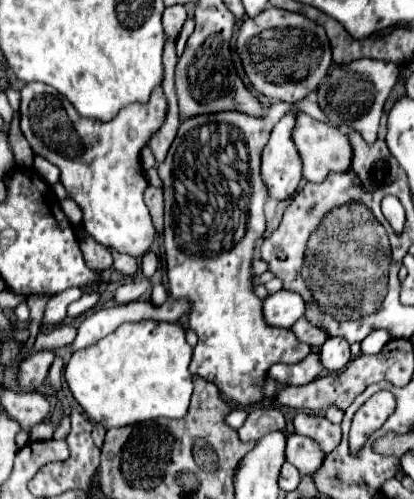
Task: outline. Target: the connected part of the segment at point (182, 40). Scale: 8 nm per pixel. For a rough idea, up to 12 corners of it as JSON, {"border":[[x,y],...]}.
{"border":[[187,17],[177,39],[177,57],[183,55],[185,43],[193,33],[195,19]]}

